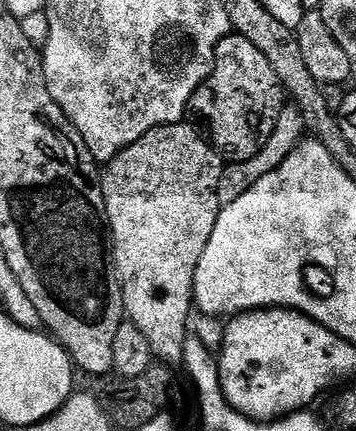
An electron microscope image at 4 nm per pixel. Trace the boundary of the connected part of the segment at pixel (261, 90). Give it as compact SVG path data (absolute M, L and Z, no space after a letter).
M231 33L224 41L220 41L216 49L214 72L194 95L192 111L193 114L203 115L206 118L206 123L210 126L209 142L223 160L239 163L248 161L248 157L256 157L256 153L260 153L264 141L268 141L268 137L272 137L276 129L276 121L280 117L283 106L282 83L276 77L272 65L268 65L268 57L264 57L264 53L260 53L260 49L252 45L252 41L237 33Z

